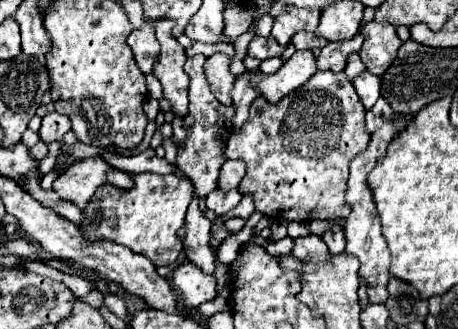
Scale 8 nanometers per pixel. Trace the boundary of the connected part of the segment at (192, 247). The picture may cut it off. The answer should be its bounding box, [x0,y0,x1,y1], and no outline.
[179,196,215,274]

